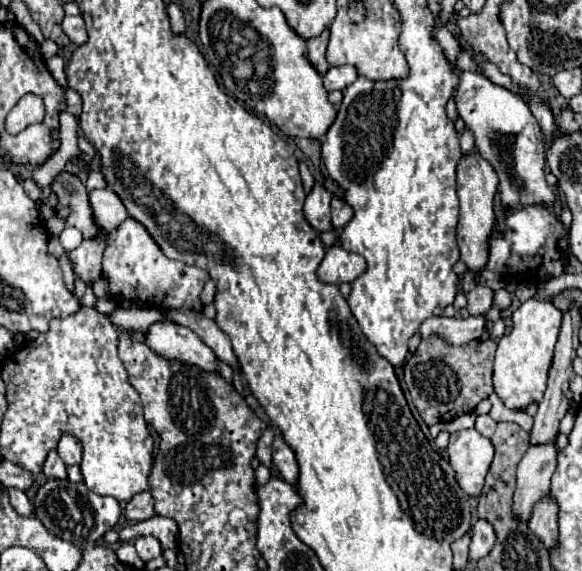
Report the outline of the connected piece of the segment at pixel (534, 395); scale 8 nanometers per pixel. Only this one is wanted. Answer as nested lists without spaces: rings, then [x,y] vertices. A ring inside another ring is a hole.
[[[528,298],[512,312],[510,322],[512,326],[508,334],[500,338],[496,348],[494,392],[504,400],[510,410],[526,410],[530,402],[540,402],[544,396],[554,346],[560,332],[562,312],[552,302]]]

